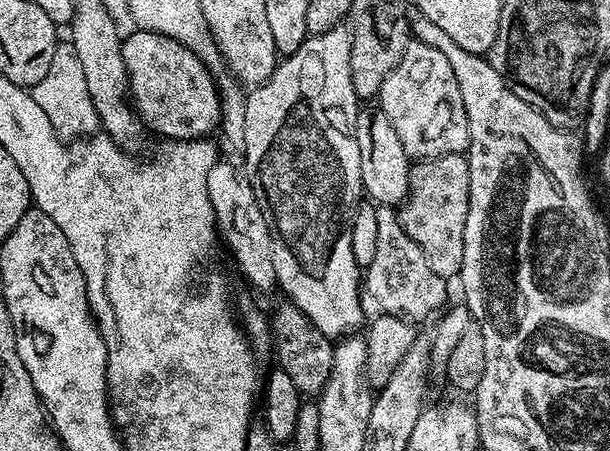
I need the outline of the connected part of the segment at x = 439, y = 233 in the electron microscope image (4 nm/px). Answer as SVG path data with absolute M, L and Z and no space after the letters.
M463 155L422 160L409 171L408 195L403 205L408 220L403 221L404 230L423 250L433 270L445 278L455 277L462 266L460 236L466 230L464 204L470 206L470 170Z

